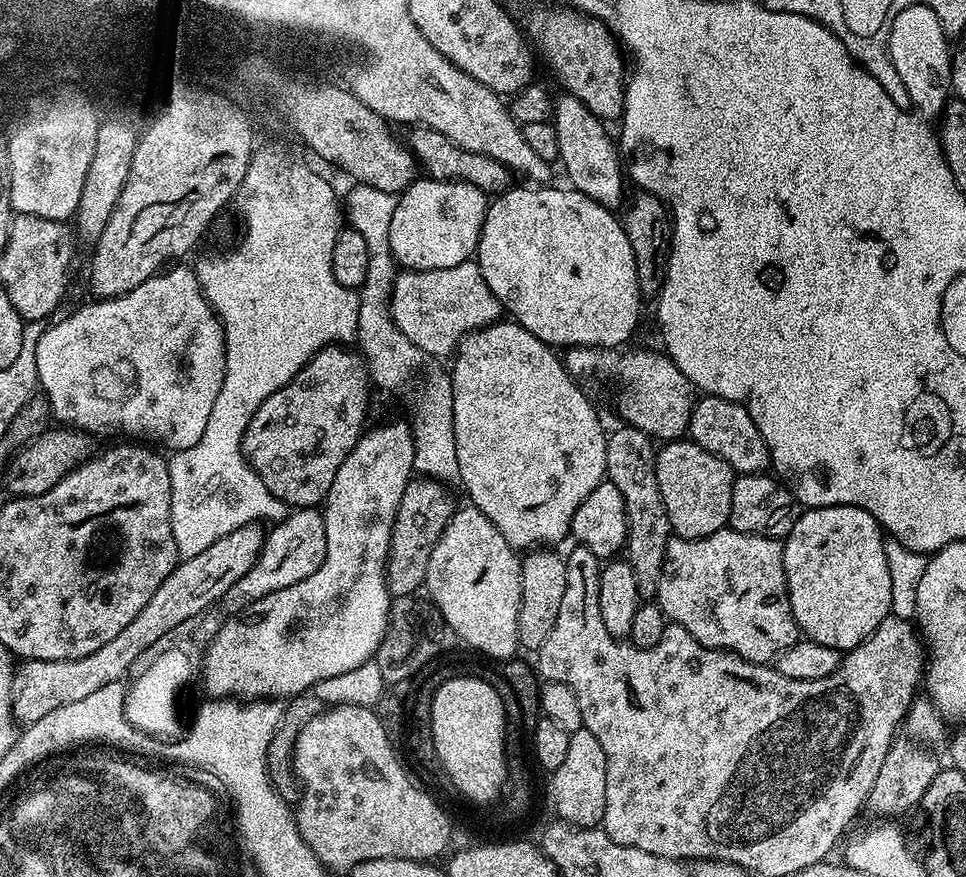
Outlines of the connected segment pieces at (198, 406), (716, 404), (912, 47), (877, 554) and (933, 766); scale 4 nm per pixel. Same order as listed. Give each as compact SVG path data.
M172 266L167 270L161 271L159 274L152 276L146 282L142 282L142 286L138 286L134 290L130 290L124 296L113 296L111 298L101 299L99 302L92 302L96 304L84 304L80 309L77 310L73 316L68 316L65 320L60 320L57 324L49 323L44 333L36 340L36 369L34 369L34 375L38 381L38 388L41 393L46 397L48 402L48 407L50 409L51 415L56 416L61 425L71 426L76 430L83 430L85 433L93 434L99 428L120 428L121 437L131 438L136 442L147 442L152 446L159 446L161 449L172 448L173 453L181 452L187 448L193 448L195 444L202 438L202 433L206 431L206 422L210 418L210 410L214 410L214 398L218 398L218 390L222 390L222 382L224 381L224 375L226 374L226 358L224 357L224 327L220 324L220 317L212 311L211 306L208 304L207 298L205 298L204 293L201 289L198 278L196 277L195 271L191 267L188 268L176 268L180 266Z
M707 394L701 395L690 414L687 435L698 446L710 450L710 454L726 461L731 466L733 473L763 473L769 467L766 442L762 438L762 434L758 434L758 426L754 426L754 418L750 418L748 411L738 400L727 400Z
M917 2L914 6L906 6L894 18L892 31L888 34L888 51L890 53L890 63L898 70L898 78L906 86L906 90L912 95L912 103L915 111L920 111L924 116L939 117L949 103L948 97L948 52L944 49L946 37L944 28L938 22L938 14L930 10L930 6L922 6Z
M849 504L809 508L796 517L794 526L783 537L784 573L792 613L801 633L822 646L847 654L858 647L892 610L890 602L890 566L886 566L886 536L879 522L866 510Z
M927 698L913 699L912 705L908 708L904 720L896 729L896 735L892 738L892 745L886 754L886 762L882 762L882 770L878 774L878 778L874 782L874 786L868 795L866 805L867 811L872 811L876 818L900 818L903 812L908 812L919 805L920 800L926 794L926 790L930 786L930 782L934 782L934 778L942 771L942 763L940 764L940 755L945 755L946 749L950 744L949 729L944 729L946 722L941 716L939 710L932 705L931 700Z

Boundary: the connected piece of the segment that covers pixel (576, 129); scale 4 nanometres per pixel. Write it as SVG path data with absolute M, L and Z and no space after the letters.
M560 94L560 97L555 97L550 123L556 130L558 160L559 163L564 163L564 172L568 175L567 183L577 192L586 194L594 202L604 205L609 210L619 209L625 199L626 172L622 167L622 160L613 137L611 140L607 130L604 129L607 128L605 121L599 120L578 98Z

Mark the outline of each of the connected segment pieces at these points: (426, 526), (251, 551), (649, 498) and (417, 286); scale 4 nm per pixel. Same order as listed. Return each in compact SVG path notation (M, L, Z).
M413 478L408 481L402 494L402 502L398 506L398 514L394 518L390 550L388 551L388 594L410 596L419 593L425 587L424 579L430 562L430 554L454 511L452 496L447 487L438 480Z
M259 523L247 524L218 538L218 542L214 542L214 546L206 546L202 554L189 560L180 560L166 582L162 582L162 586L154 590L154 598L150 598L150 602L142 606L138 618L134 618L134 622L130 622L130 626L126 626L126 630L122 630L122 634L118 634L114 642L106 642L102 650L94 650L94 654L86 654L86 658L62 662L23 661L15 669L12 682L12 711L15 719L24 726L33 724L38 722L38 718L46 718L50 710L58 710L58 706L78 702L81 698L94 694L94 690L110 686L110 682L123 681L124 675L129 675L134 658L138 658L142 650L171 637L179 624L194 619L211 604L219 605L230 586L234 586L238 578L243 578L249 572L264 545L266 532L260 528L263 527Z
M620 426L616 433L608 436L606 476L614 486L618 486L618 494L622 494L622 502L626 506L626 559L634 570L638 590L644 598L655 597L656 583L660 580L660 571L664 569L666 546L674 539L670 518L666 518L666 506L662 506L662 490L658 490L656 454L652 437L637 428Z
M475 259L458 266L446 266L446 270L397 271L388 297L388 309L398 330L402 330L402 334L406 334L428 358L451 357L463 336L497 323L502 316L498 298L490 286L486 286Z

